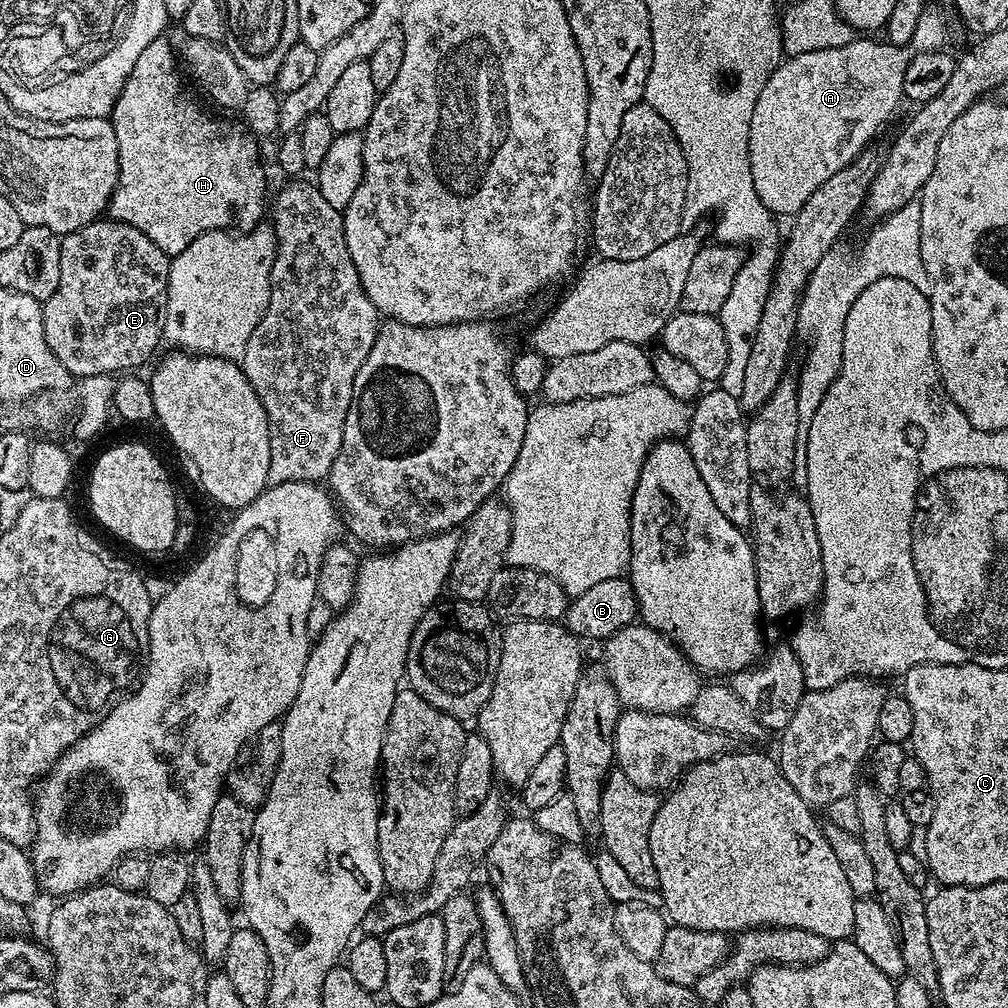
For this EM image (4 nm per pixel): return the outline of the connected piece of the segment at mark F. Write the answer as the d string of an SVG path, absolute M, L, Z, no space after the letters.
M292 178L288 185L276 196L276 201L270 204L270 227L276 234L276 257L270 270L270 294L268 304L264 308L264 316L258 322L254 334L250 334L250 342L246 342L246 354L242 367L250 386L254 386L254 394L262 402L268 419L270 430L270 474L269 485L285 484L286 482L306 482L315 484L327 481L328 472L334 466L334 458L338 458L338 450L342 450L342 430L346 430L346 414L350 414L350 398L354 394L354 378L358 370L362 370L362 362L370 354L376 341L378 331L378 313L374 302L366 294L362 282L358 278L358 270L350 258L350 250L346 248L344 233L344 217L341 209L330 206L326 198L316 189L315 183L304 181L304 178Z

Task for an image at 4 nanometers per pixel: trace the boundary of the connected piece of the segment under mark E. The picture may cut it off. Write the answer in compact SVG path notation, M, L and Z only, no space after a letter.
M111 218L93 220L92 223L82 226L78 230L69 232L60 241L60 253L62 254L62 274L58 277L58 290L50 294L50 298L43 301L42 326L46 330L48 344L55 350L57 358L63 362L69 377L83 378L86 376L112 376L124 374L129 370L140 370L144 363L156 352L156 347L164 340L164 311L168 301L168 275L170 274L171 259L142 230L138 230L129 224L123 224Z

